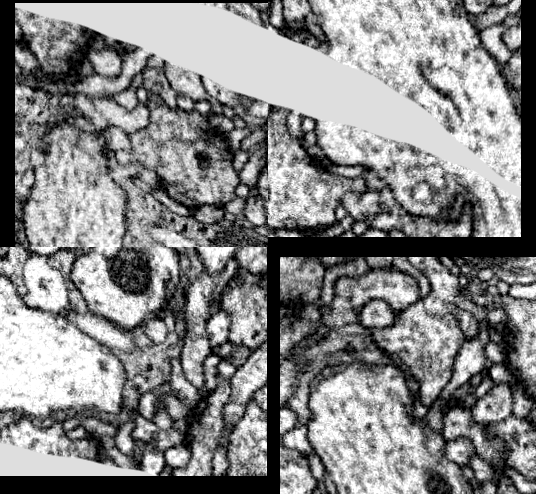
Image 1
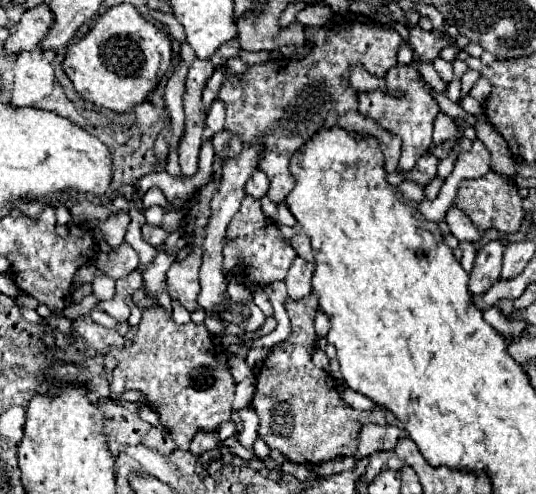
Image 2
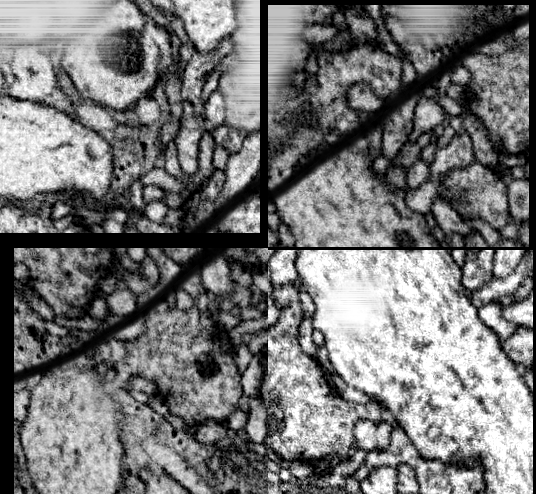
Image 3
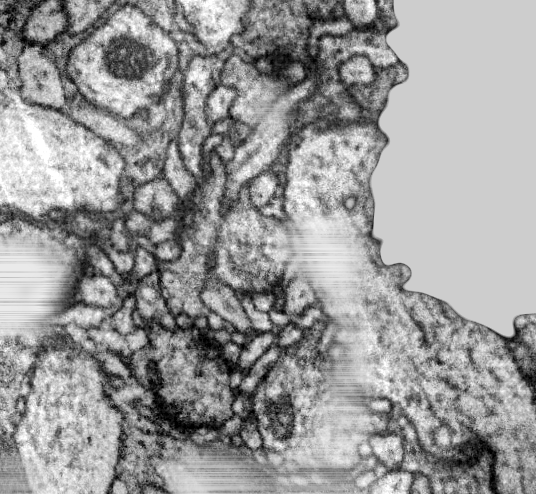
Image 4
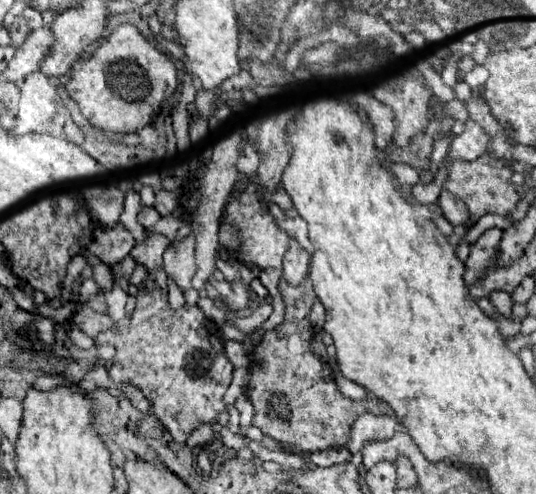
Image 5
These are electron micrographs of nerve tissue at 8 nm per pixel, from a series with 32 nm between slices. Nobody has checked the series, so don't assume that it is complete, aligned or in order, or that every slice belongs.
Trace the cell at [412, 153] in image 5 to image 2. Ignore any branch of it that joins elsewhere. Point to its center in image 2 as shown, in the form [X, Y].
[424, 171]

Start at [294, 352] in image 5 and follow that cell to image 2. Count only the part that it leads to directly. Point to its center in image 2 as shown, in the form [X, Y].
[300, 413]

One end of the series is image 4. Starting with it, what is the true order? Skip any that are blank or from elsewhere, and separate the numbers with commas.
4, 1, 3, 2, 5

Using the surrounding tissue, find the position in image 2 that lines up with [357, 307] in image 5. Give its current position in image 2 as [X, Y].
[360, 316]

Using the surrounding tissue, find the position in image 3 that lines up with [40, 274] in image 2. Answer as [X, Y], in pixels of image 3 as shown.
[58, 282]

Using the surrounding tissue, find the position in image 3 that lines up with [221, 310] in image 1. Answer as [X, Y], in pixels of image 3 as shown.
[219, 86]

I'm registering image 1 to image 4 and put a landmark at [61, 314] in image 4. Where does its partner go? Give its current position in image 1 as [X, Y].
[70, 83]

